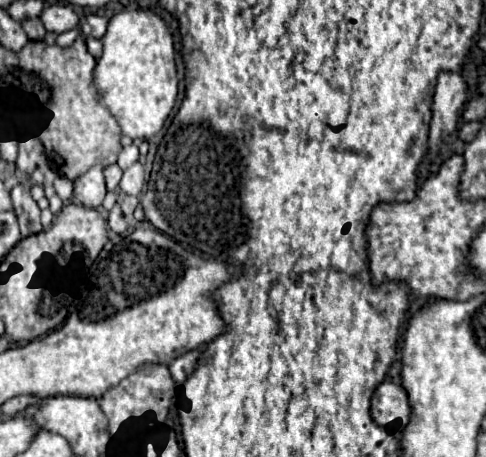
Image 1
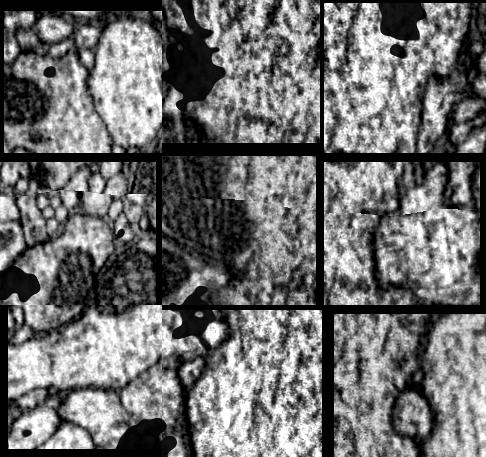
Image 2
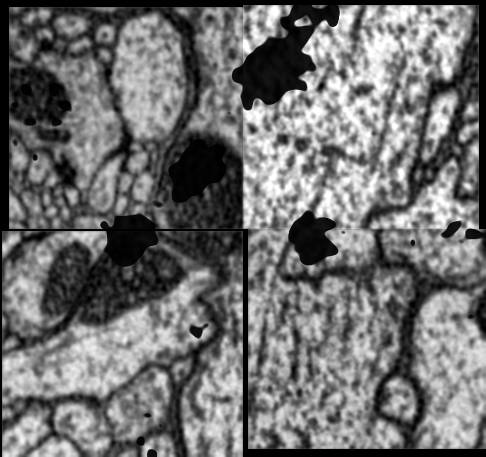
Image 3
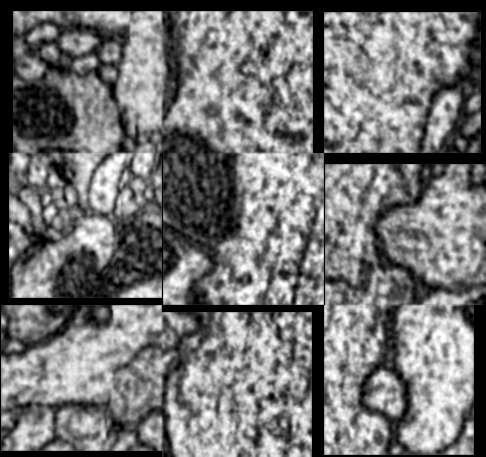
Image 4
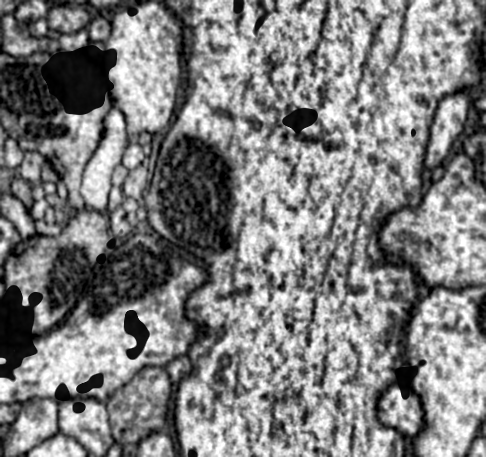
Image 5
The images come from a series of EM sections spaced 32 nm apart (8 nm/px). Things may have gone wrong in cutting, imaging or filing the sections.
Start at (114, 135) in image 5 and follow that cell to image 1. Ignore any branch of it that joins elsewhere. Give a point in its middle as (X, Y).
(90, 188)

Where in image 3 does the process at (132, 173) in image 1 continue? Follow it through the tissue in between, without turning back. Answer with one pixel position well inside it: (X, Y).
(142, 190)

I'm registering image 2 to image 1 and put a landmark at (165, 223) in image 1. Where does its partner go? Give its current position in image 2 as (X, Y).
(168, 226)

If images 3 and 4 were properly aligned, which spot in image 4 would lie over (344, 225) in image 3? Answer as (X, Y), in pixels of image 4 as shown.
(352, 219)

